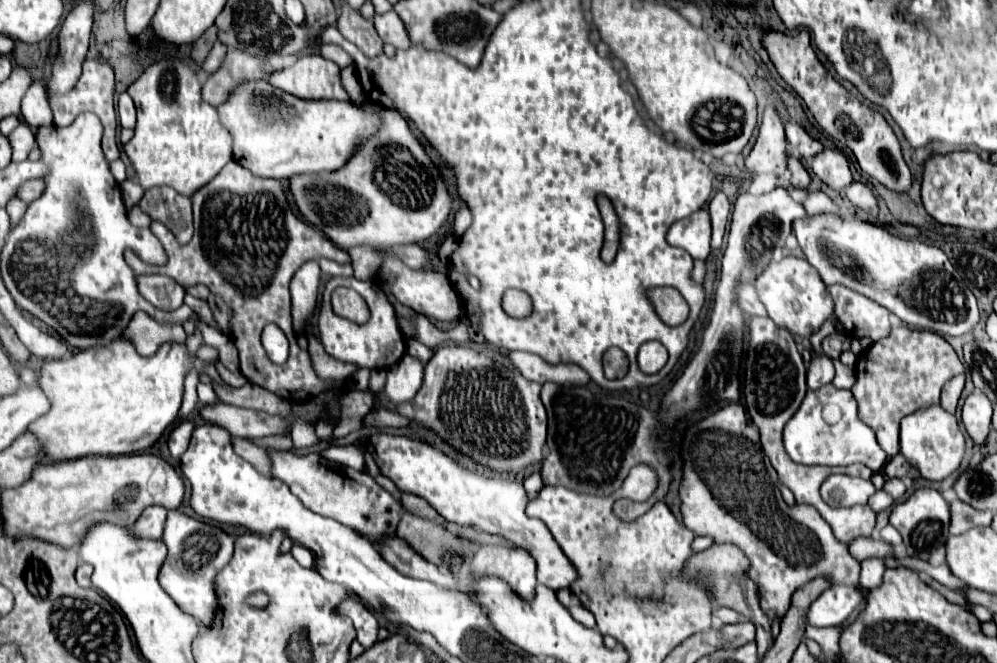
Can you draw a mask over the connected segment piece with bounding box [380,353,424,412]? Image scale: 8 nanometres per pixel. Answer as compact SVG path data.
M405 353L392 368L388 368L386 388L384 388L386 398L380 398L384 408L394 412L398 404L414 398L414 394L418 392L418 386L422 384L422 376L424 376L422 372L424 372L424 366L420 360L408 353Z

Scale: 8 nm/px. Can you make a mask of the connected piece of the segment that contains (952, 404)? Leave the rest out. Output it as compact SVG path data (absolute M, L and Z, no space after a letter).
M958 374L954 378L950 378L944 388L942 388L942 394L940 394L940 406L944 410L948 410L950 414L956 412L956 404L958 404L958 398L962 394L962 388L964 388L964 374Z

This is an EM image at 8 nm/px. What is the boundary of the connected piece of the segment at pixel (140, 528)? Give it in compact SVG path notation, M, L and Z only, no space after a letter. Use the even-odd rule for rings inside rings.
M150 506L140 514L136 524L130 528L130 532L136 538L158 540L158 538L162 538L164 524L166 524L166 510L158 508L158 506Z

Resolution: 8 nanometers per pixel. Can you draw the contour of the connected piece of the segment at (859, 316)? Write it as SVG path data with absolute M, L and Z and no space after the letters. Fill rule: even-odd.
M840 284L830 286L828 292L832 294L832 300L834 300L834 314L842 322L844 332L850 338L870 338L872 342L876 342L884 334L890 334L890 312L886 308L882 308L880 304L874 304L870 298L860 296L858 292L852 292Z

